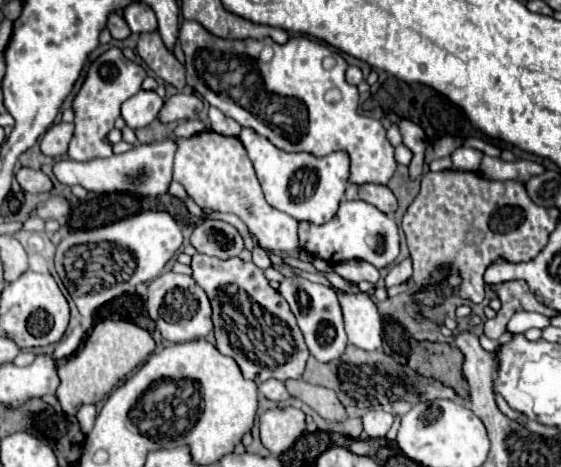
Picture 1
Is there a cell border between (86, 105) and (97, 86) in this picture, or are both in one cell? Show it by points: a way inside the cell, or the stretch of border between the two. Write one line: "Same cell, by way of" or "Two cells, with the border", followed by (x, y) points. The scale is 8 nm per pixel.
Same cell, by way of (93, 96)

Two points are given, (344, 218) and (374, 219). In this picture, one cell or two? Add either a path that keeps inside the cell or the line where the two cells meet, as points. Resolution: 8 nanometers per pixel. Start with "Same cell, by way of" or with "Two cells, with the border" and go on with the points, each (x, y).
Same cell, by way of (344, 219)

